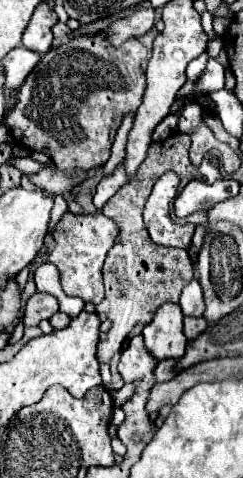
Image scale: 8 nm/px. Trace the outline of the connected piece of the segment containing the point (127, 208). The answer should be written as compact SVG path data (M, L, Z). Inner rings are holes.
M172 134L170 138L162 142L152 142L148 148L146 162L140 164L138 174L130 184L126 184L122 190L118 190L102 208L102 214L112 218L120 226L120 238L116 246L108 252L104 262L104 286L106 286L106 298L96 306L96 312L106 312L108 320L112 322L112 328L106 332L104 342L98 344L98 360L110 362L112 354L120 350L124 338L128 332L140 322L148 324L154 316L154 312L164 302L178 302L180 292L186 286L186 282L194 276L194 266L186 250L170 250L162 248L154 242L150 242L148 230L142 222L142 210L144 202L150 196L150 190L154 182L164 172L176 172L180 176L180 190L194 178L200 178L196 168L190 164L188 158L190 148L190 134Z

